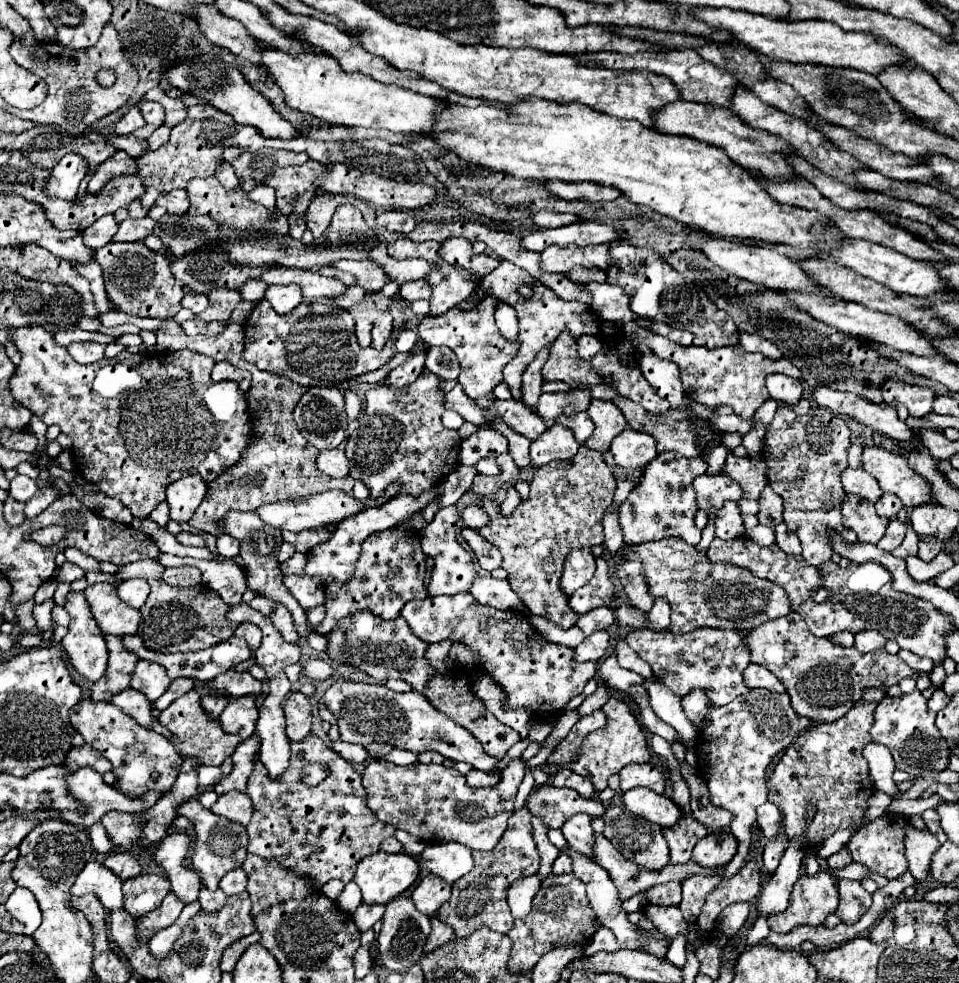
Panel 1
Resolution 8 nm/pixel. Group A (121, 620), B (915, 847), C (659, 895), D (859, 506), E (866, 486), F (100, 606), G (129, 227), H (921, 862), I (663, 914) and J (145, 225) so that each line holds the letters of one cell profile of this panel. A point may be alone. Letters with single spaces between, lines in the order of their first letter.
A F
B H
C
D
E
G J
I

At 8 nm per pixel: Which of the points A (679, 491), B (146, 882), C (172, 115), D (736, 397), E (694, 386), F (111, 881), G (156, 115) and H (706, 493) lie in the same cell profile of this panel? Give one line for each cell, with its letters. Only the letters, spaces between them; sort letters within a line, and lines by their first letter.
A
B
C
D E
F
G
H

